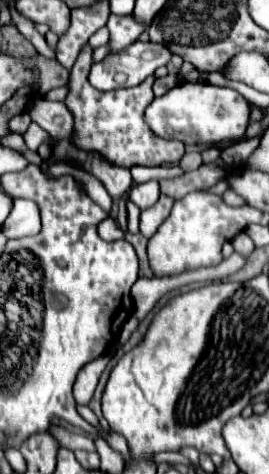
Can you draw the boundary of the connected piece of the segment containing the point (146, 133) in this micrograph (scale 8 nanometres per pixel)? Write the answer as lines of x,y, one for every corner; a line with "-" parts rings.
86,44
80,50
78,60
70,72
68,96
64,100
66,108
74,116
74,132
72,132
74,146
86,152
96,152
110,164
128,168
128,170
132,166
176,164
184,156
184,144
178,140
164,140
164,138
154,136
142,118
146,106
154,100
152,84
156,76
146,78
140,86
130,88
130,90
100,92
92,88
88,82
90,66
92,66
92,46

